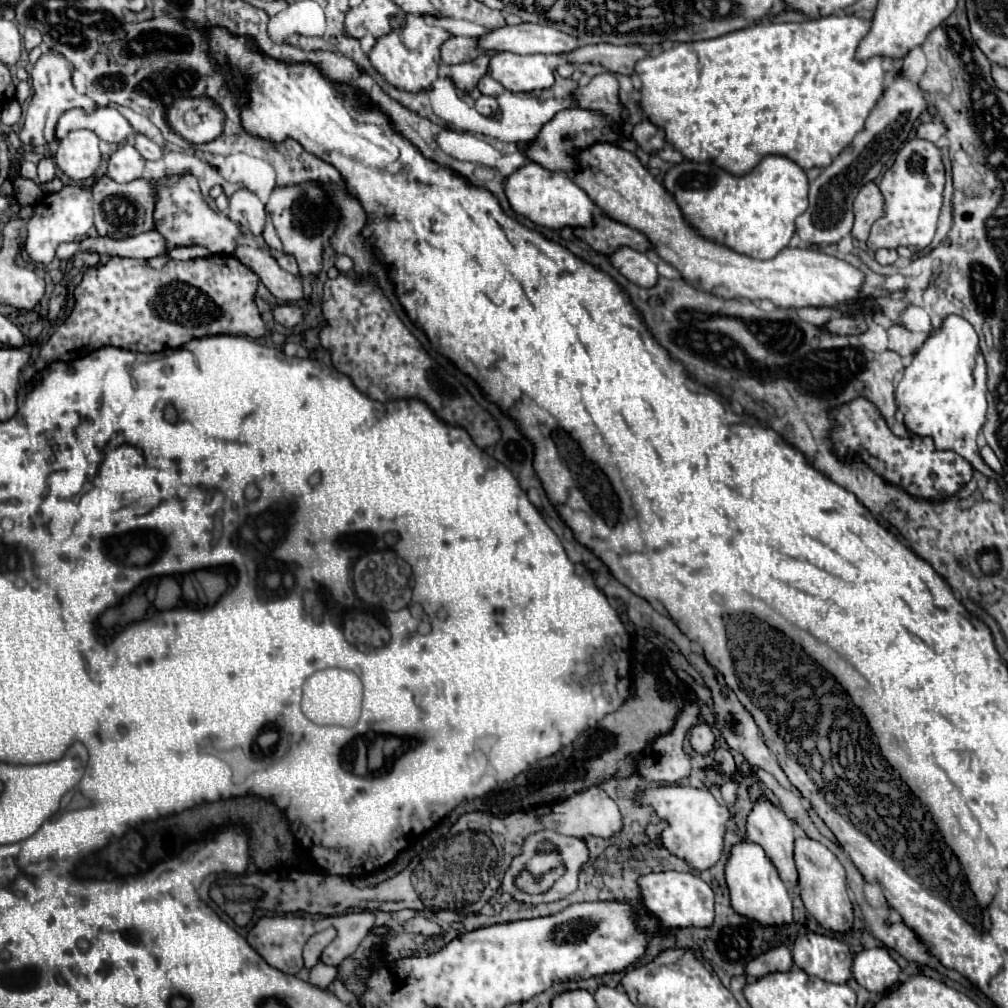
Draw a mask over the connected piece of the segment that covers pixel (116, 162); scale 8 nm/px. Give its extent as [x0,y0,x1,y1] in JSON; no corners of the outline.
[108,144,146,182]

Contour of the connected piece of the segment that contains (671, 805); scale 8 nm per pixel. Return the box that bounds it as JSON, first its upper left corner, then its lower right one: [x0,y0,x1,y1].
[640,786,734,870]

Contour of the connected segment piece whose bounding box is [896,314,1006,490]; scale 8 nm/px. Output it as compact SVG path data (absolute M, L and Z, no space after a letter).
M950 314L942 320L940 328L926 338L926 342L920 346L920 350L914 354L914 360L908 368L902 372L902 380L896 386L896 404L898 410L904 414L904 424L910 432L918 436L930 436L938 450L954 450L964 460L970 462L970 466L978 472L982 472L988 478L994 478L1000 488L1004 490L1006 484L998 472L994 472L980 456L980 448L976 444L978 432L982 424L986 422L986 362L980 352L978 334L972 328L968 320L962 316Z

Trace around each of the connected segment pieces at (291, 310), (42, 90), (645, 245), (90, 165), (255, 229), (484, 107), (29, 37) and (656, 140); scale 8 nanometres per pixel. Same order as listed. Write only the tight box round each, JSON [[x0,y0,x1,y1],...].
[[272,304,304,326],[20,50,92,146],[572,212,650,256],[54,130,100,180],[228,188,266,236],[476,96,498,116],[24,28,42,50],[632,120,664,154]]

